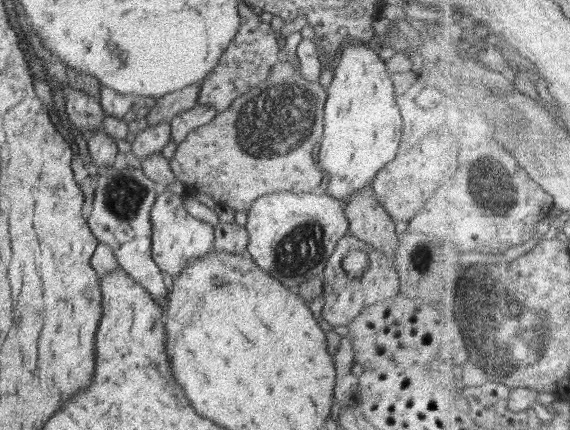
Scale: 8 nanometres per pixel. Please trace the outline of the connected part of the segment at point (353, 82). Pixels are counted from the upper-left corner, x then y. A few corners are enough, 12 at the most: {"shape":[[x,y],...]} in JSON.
{"shape":[[346,44],[320,171],[342,207],[394,159],[402,117],[385,61]]}

